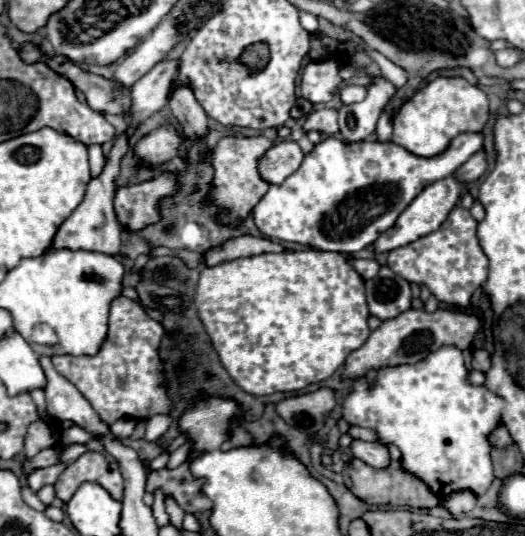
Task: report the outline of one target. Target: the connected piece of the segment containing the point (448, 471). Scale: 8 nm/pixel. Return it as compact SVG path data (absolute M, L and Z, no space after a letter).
M439 348L433 356L421 360L421 364L413 364L413 368L381 368L373 388L369 388L367 380L355 380L353 392L343 402L343 418L351 426L375 430L381 444L399 446L403 452L403 468L421 478L439 498L465 488L479 496L495 478L487 436L499 426L501 408L505 408L505 404L501 404L499 396L493 396L485 386L467 382L467 368L459 348Z

